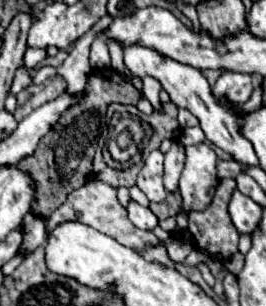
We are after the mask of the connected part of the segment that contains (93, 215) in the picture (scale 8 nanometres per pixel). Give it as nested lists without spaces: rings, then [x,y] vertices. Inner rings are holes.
[[[89,180],[83,188],[73,190],[73,192],[67,196],[65,204],[61,204],[61,206],[49,216],[49,226],[47,226],[47,230],[53,230],[57,224],[67,222],[67,220],[83,222],[83,224],[87,224],[87,226],[91,226],[91,228],[95,228],[95,230],[99,230],[99,232],[115,238],[117,242],[133,248],[133,250],[145,250],[147,246],[159,244],[153,232],[149,232],[149,230],[139,230],[139,228],[135,228],[135,226],[131,224],[131,220],[127,218],[125,208],[123,208],[123,206],[119,204],[119,200],[117,200],[117,192],[115,192],[111,186],[101,184],[101,182],[95,182],[95,180]]]

